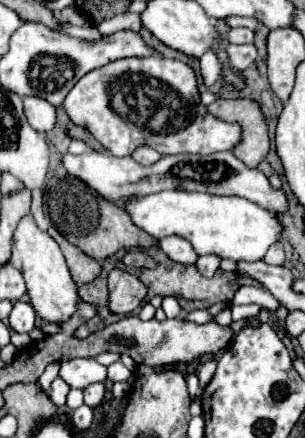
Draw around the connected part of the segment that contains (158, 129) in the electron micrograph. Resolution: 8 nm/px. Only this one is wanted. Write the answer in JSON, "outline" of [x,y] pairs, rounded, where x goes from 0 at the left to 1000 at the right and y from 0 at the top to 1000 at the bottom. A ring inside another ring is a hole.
{"outline":[[[413,130],[367,139],[341,153],[321,153],[295,167],[282,167],[216,217],[210,249],[243,285],[282,290],[315,322],[328,322],[367,354],[407,358],[426,354],[459,331],[492,331],[518,340],[531,354],[570,354],[570,349],[649,349],[649,354],[689,354],[708,345],[754,345],[787,322],[787,285],[774,281],[734,281],[708,267],[695,267],[675,244],[656,235],[649,217],[649,180],[636,162],[577,135],[538,135],[538,130]],[[387,208],[407,226],[413,253],[393,263],[380,249],[367,249],[367,212]]]}

